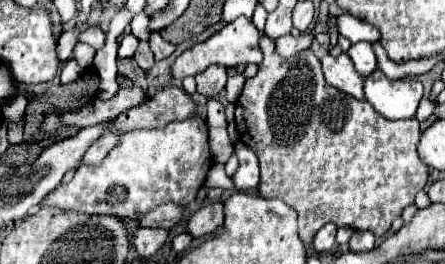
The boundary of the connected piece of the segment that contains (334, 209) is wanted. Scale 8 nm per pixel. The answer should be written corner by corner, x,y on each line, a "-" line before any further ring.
269,37
261,39
261,49
265,57
259,65
259,73
245,81
245,89
235,103
239,137
255,151
261,163
259,197
283,199
297,211
301,241
305,245
313,243
317,229
325,223
383,235
393,219
401,217
403,209
413,203
415,195
427,183
429,167
417,155
417,139
421,135
419,121
415,117
389,121
377,115
367,101
357,101
327,85
321,63
311,49
305,49
291,59
281,59

